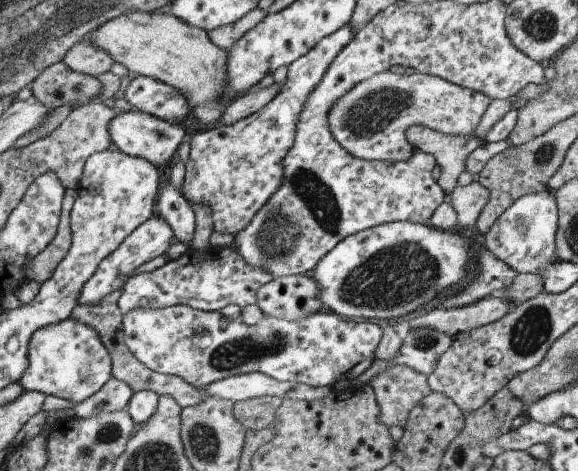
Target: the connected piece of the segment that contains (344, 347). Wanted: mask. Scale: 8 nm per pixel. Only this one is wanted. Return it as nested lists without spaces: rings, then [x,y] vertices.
[[[180,304],[158,309],[132,309],[130,313],[124,314],[123,332],[128,349],[140,363],[152,371],[180,377],[204,394],[204,389],[216,381],[252,372],[263,373],[278,381],[292,381],[310,387],[331,385],[335,388],[340,382],[352,383],[373,364],[384,329],[368,321],[343,321],[342,316],[326,309],[298,321],[265,315],[258,325],[248,327],[241,319],[227,319],[221,312],[206,313]]]

